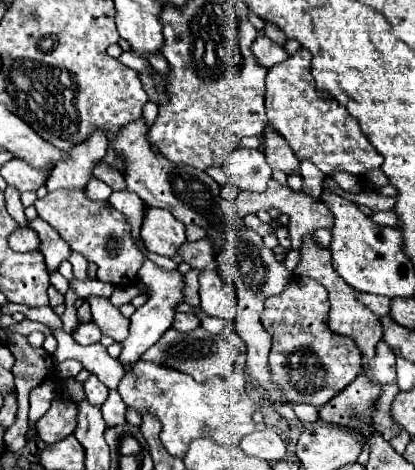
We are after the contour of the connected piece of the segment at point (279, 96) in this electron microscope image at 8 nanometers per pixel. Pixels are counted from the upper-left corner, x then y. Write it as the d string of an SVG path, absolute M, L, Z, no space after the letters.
M302 47L294 55L290 55L284 63L274 65L268 71L266 77L266 113L268 113L268 125L274 127L284 137L294 155L304 161L312 161L322 173L332 175L336 171L344 171L350 175L356 175L366 183L370 191L378 191L380 187L368 181L368 173L378 169L384 159L368 137L364 137L358 121L350 117L342 105L336 105L332 97L320 97L316 91L316 81L312 81L310 71L310 59L312 55Z

